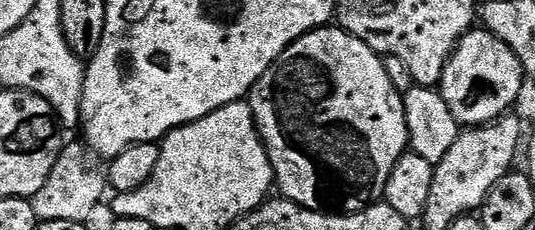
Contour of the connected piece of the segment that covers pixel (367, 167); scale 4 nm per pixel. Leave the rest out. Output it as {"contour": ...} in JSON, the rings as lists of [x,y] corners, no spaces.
{"contour":[[[323,28],[311,30],[302,38],[297,38],[279,58],[270,65],[268,72],[260,76],[253,90],[248,95],[248,101],[254,113],[254,122],[258,126],[258,134],[262,138],[264,148],[268,152],[268,160],[274,169],[274,181],[277,189],[282,189],[281,197],[288,202],[294,202],[297,206],[303,206],[305,210],[315,210],[321,214],[359,214],[367,210],[369,206],[381,203],[386,193],[388,176],[396,164],[396,160],[407,153],[410,137],[408,136],[408,124],[406,113],[402,103],[403,95],[398,93],[392,80],[388,80],[385,61],[364,40],[356,40],[347,30],[341,28]]]}

